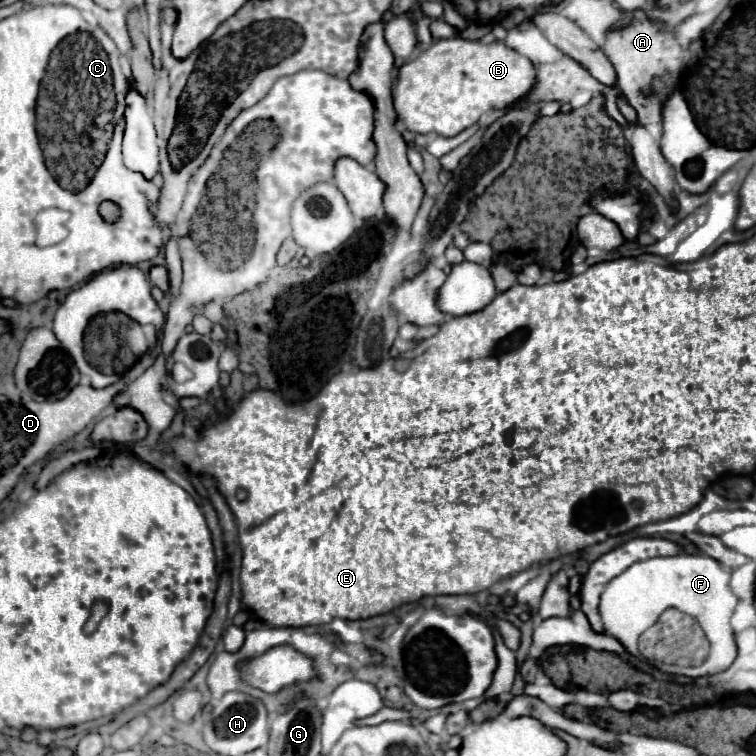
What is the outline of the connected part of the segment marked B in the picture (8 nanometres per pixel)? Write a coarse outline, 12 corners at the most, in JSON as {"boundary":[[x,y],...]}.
{"boundary":[[434,41],[398,69],[398,121],[454,137],[534,85],[504,43]]}

